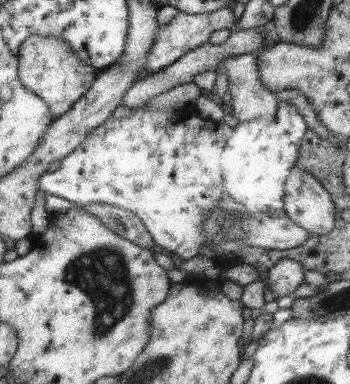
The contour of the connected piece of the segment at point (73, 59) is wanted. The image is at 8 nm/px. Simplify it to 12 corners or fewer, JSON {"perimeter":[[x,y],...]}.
{"perimeter":[[32,34],[18,51],[23,88],[53,121],[97,71],[61,40]]}

